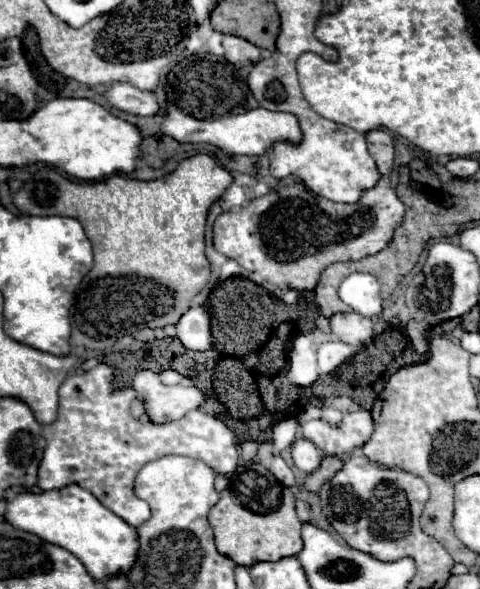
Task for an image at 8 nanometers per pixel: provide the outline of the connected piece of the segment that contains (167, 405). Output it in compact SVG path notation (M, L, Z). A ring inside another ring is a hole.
M138 370L132 384L138 398L146 404L150 420L156 424L180 420L204 404L204 392L196 386L164 386L152 370Z

